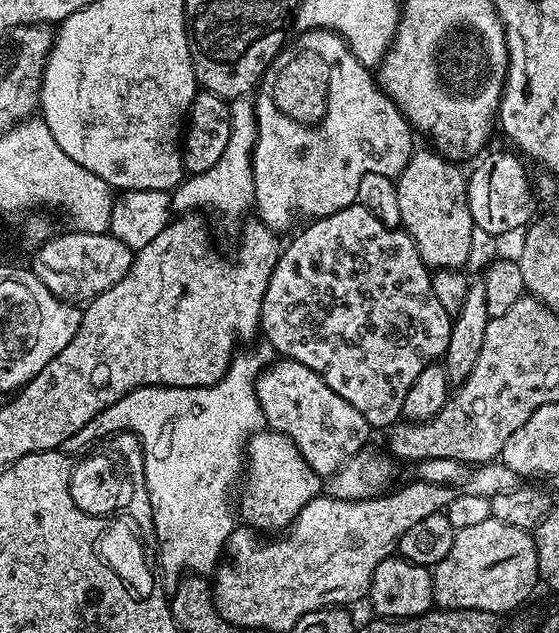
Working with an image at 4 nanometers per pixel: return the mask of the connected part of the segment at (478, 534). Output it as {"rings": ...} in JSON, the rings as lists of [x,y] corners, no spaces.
{"rings":[[[489,515],[483,516],[482,520],[472,523],[472,527],[464,527],[457,530],[454,534],[454,542],[448,551],[448,555],[444,555],[444,559],[439,565],[433,566],[434,575],[434,605],[439,609],[475,609],[476,611],[494,612],[499,615],[506,615],[506,613],[513,614],[514,608],[517,605],[522,605],[534,593],[534,584],[539,584],[540,578],[538,575],[538,560],[536,559],[536,547],[534,546],[534,538],[527,530],[520,527],[511,527],[509,523],[500,523],[500,519],[491,517]]]}

